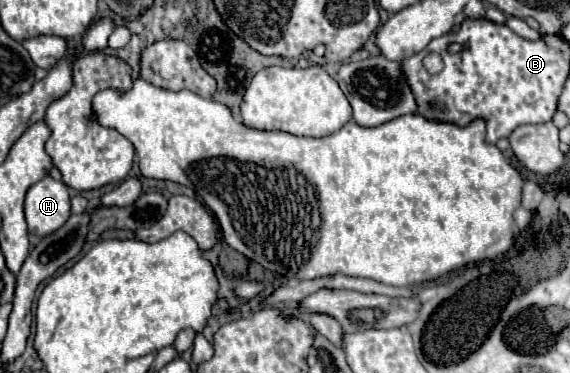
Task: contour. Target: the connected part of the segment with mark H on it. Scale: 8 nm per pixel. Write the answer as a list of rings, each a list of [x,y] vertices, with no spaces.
[[[48,175],[28,189],[24,209],[28,231],[38,237],[50,235],[58,231],[72,215],[68,187]]]

